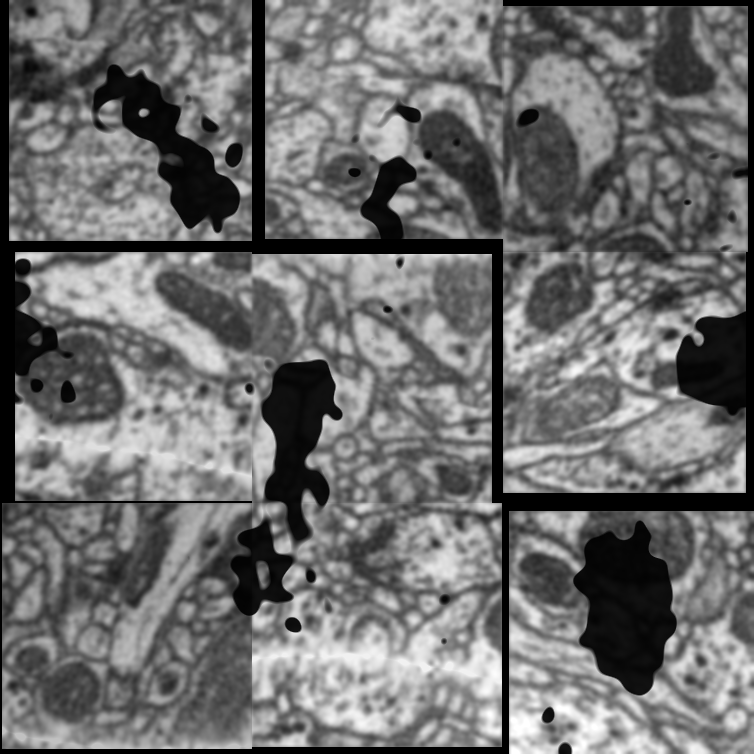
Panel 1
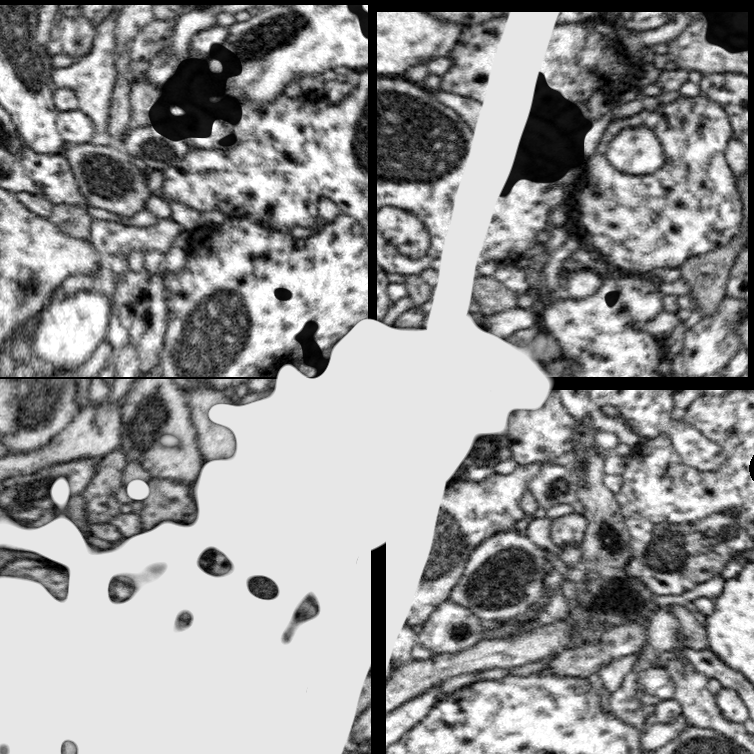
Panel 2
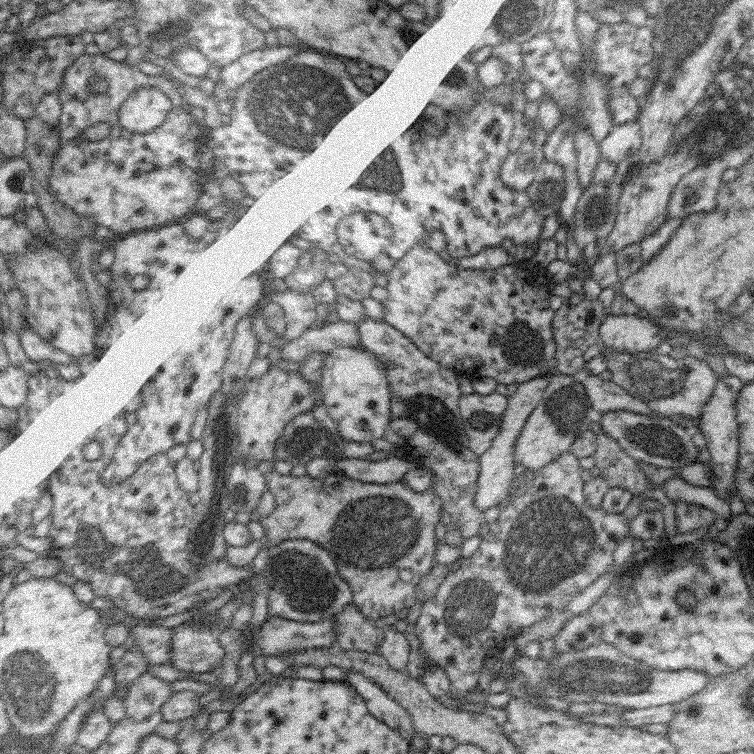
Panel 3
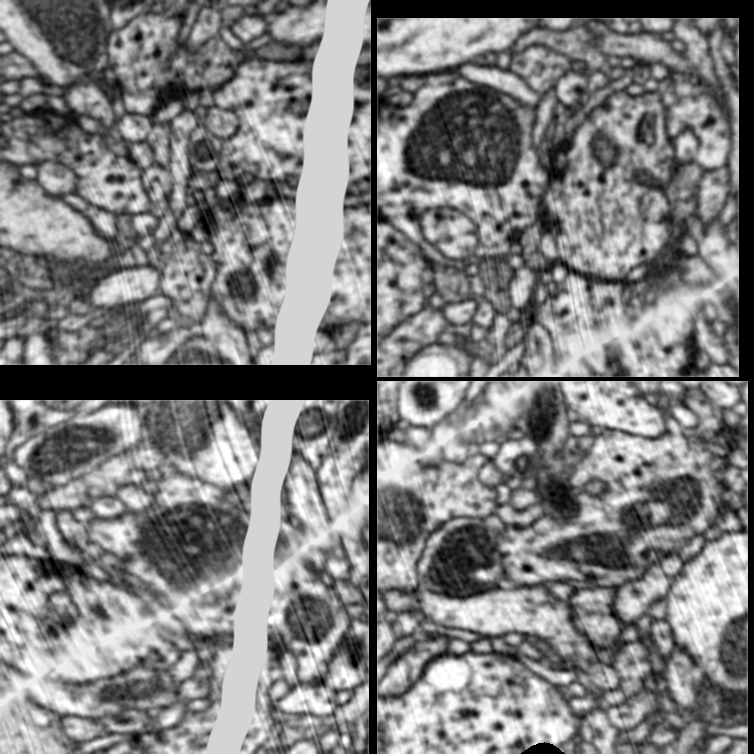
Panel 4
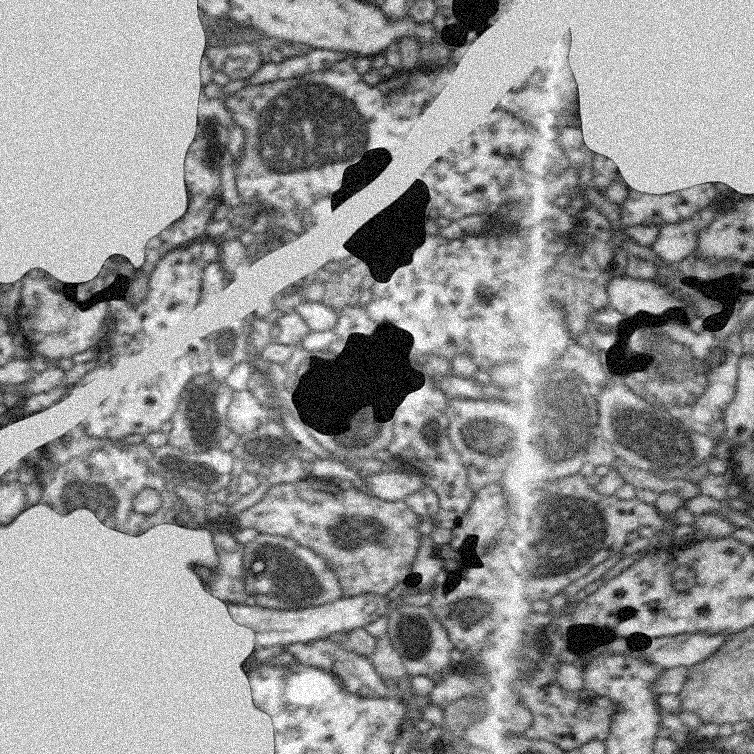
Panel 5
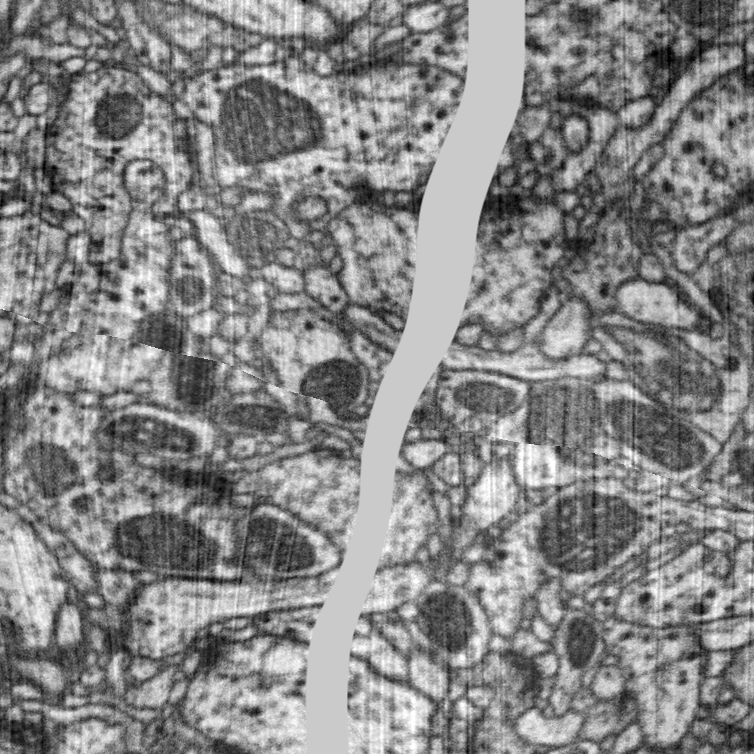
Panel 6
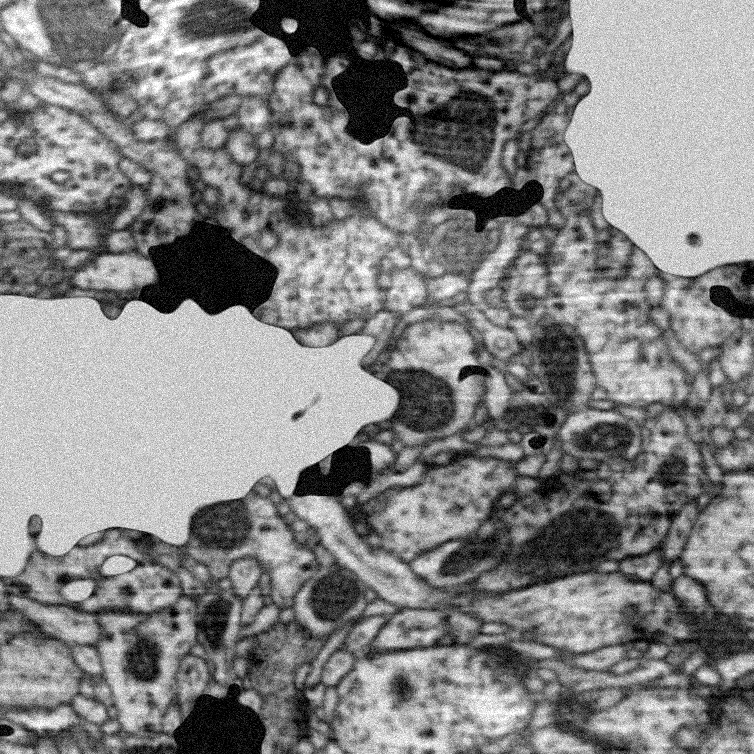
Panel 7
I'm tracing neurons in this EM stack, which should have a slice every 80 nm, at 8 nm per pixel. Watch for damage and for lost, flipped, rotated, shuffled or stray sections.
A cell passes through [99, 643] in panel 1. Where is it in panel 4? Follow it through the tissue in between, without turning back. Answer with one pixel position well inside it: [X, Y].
[134, 128]

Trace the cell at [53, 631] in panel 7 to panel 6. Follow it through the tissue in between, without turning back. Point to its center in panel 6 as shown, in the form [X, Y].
[729, 634]

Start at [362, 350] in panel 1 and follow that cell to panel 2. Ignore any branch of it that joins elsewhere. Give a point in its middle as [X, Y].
[72, 332]

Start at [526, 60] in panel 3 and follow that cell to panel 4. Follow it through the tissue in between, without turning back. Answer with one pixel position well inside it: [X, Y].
[206, 25]

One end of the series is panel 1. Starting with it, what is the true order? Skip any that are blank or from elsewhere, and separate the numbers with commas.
1, 2, 3, 4, 5, 6, 7

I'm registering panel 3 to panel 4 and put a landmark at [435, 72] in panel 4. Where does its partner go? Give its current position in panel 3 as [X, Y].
[332, 48]

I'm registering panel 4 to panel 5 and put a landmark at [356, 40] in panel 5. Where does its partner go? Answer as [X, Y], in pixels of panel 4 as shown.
[422, 51]

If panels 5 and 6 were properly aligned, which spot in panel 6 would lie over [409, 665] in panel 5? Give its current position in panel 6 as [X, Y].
[446, 664]

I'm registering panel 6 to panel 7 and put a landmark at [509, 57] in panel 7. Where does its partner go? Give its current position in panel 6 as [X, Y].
[213, 44]

